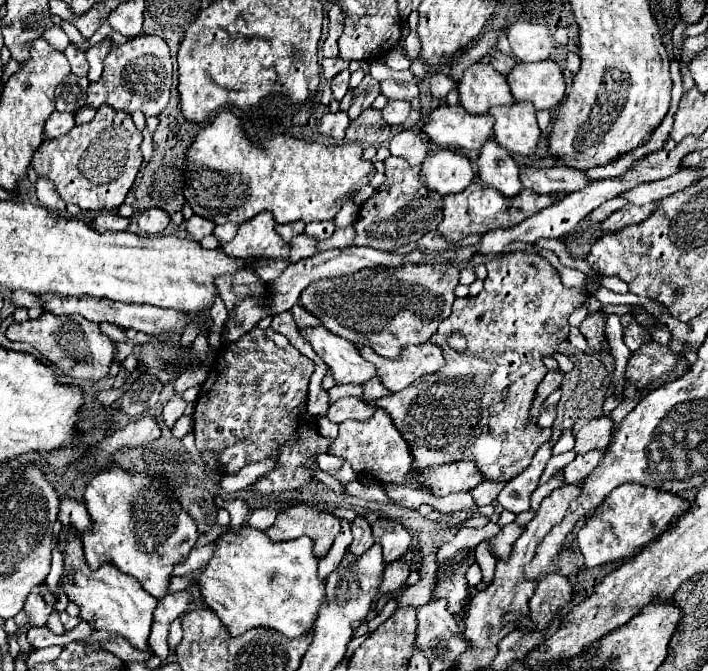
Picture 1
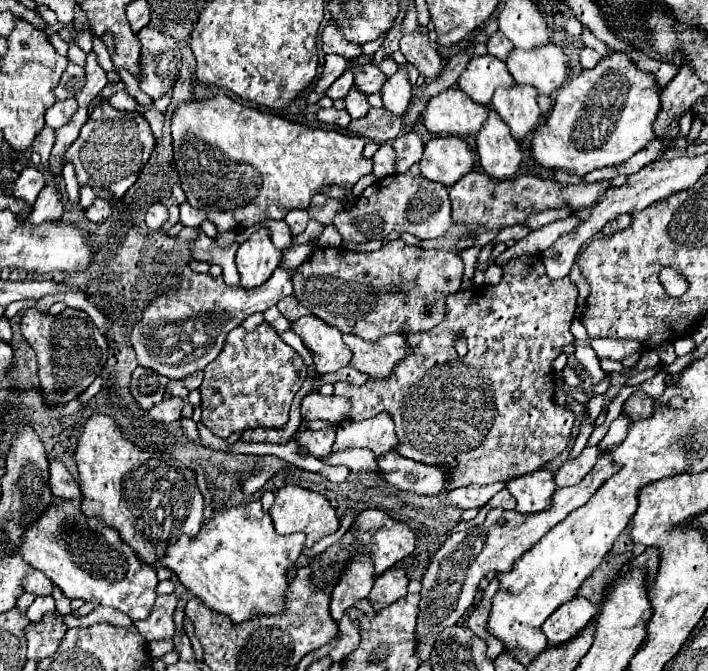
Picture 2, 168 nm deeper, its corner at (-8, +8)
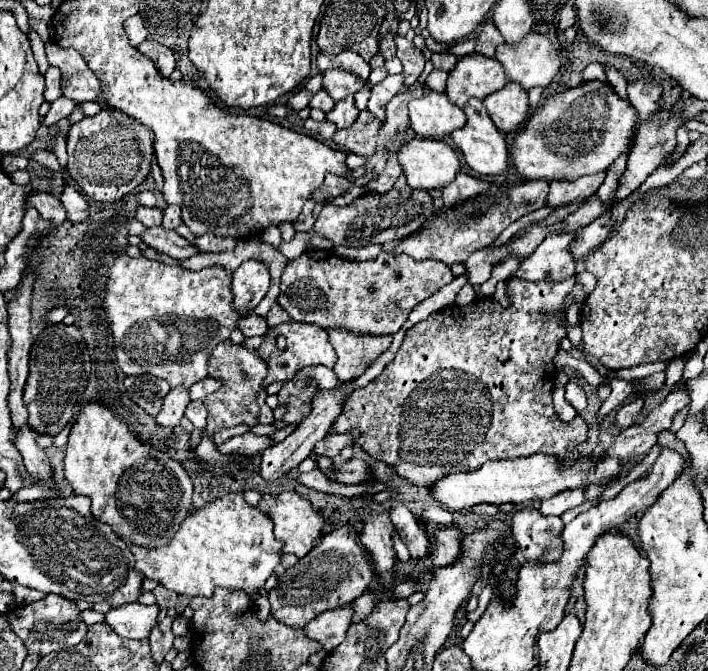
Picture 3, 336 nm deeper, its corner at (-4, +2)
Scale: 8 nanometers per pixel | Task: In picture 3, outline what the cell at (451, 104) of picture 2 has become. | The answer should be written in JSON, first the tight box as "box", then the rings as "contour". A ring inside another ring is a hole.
{"box":[409,91,465,139],"contour":[[[431,91],[421,99],[409,101],[409,125],[419,137],[445,139],[455,129],[461,129],[465,121],[463,109],[451,103],[445,93]]]}

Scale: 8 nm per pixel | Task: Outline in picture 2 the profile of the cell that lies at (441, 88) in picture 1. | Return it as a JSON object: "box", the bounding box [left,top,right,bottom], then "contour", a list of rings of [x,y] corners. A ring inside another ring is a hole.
{"box":[401,31,441,79],"contour":[[[413,31],[413,33],[403,35],[401,53],[405,55],[407,63],[417,67],[419,75],[427,79],[435,79],[441,73],[441,59],[437,51],[429,45],[429,39],[425,33]]]}

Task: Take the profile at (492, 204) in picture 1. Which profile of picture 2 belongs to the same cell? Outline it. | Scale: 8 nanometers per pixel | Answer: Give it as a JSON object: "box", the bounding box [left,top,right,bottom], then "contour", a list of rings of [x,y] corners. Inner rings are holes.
{"box":[449,171,609,229],"contour":[[[469,171],[463,175],[455,185],[449,187],[451,207],[453,207],[453,221],[463,223],[467,229],[501,229],[507,225],[523,223],[531,213],[539,213],[551,207],[559,207],[569,203],[573,209],[589,207],[597,203],[603,191],[609,187],[607,181],[601,183],[581,183],[581,185],[567,185],[561,187],[555,181],[545,181],[535,175],[521,175],[513,179],[491,179],[485,173]]]}

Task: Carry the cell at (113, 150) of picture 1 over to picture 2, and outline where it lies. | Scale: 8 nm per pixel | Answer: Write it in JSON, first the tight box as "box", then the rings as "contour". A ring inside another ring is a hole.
{"box":[65,101,155,197],"contour":[[[101,101],[83,125],[77,141],[67,149],[65,161],[71,161],[77,171],[79,183],[87,183],[95,189],[109,189],[115,197],[123,197],[125,191],[137,181],[141,169],[149,161],[155,149],[147,119],[137,111],[119,111]]]}

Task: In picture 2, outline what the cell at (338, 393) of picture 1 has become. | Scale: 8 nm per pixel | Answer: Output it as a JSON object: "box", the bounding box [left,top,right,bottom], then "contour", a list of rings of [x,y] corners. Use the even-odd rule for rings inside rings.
{"box":[335,255,577,489],"contour":[[[523,255],[503,267],[501,283],[487,289],[485,295],[481,295],[481,287],[477,285],[465,291],[461,289],[455,295],[447,295],[445,319],[437,327],[421,333],[405,333],[411,353],[397,363],[391,377],[369,379],[361,387],[335,383],[335,393],[349,399],[351,421],[363,421],[383,411],[389,413],[399,439],[395,451],[425,465],[431,465],[431,461],[423,461],[425,457],[439,457],[435,467],[443,467],[447,471],[449,489],[471,483],[487,485],[507,481],[511,471],[515,471],[511,477],[537,471],[561,455],[571,441],[575,415],[569,407],[553,401],[555,371],[551,365],[561,355],[563,345],[575,343],[575,337],[569,331],[577,307],[575,303],[577,289],[569,277],[549,281],[541,257]],[[459,335],[465,339],[469,349],[463,357],[463,365],[455,351],[455,339]]]}

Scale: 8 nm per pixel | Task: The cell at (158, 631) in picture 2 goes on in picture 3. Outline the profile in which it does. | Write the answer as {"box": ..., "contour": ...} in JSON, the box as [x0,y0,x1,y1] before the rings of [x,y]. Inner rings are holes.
{"box":[105,603,159,639],"contour":[[[129,603],[119,609],[111,609],[105,615],[105,621],[125,639],[149,639],[151,629],[157,625],[157,617],[159,605]]]}

